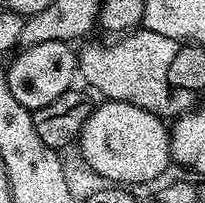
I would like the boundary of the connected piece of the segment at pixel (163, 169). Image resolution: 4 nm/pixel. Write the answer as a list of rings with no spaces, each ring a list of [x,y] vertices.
[[[104,100],[93,109],[78,139],[79,157],[100,176],[115,184],[152,182],[167,172],[172,162],[172,140],[164,118],[134,104]]]

